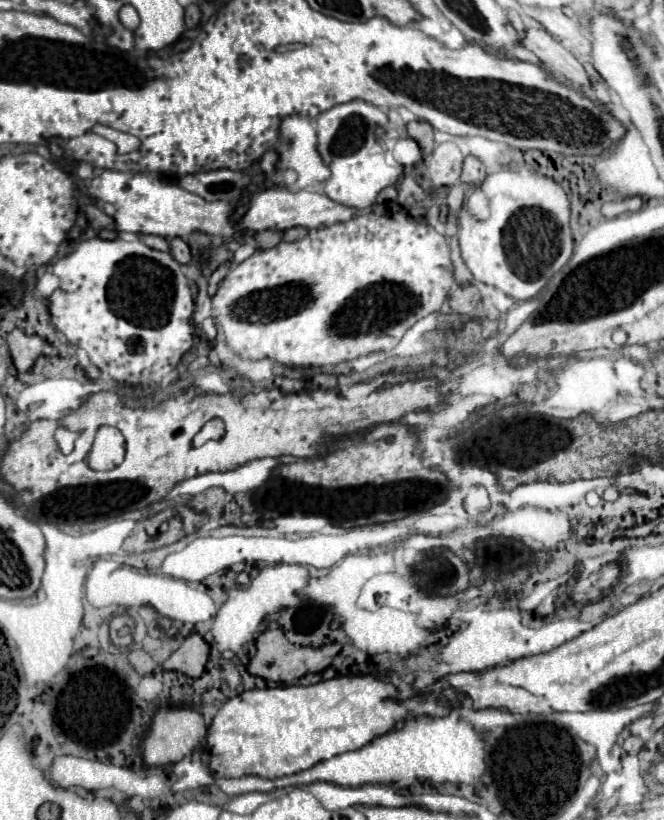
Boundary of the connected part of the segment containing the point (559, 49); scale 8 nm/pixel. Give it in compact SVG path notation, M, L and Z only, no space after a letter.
M528 29L524 39L520 41L522 47L530 49L550 71L562 73L566 79L570 79L574 85L588 83L588 75L578 59L572 57L570 51L566 51L556 39L552 39L546 31L540 29Z

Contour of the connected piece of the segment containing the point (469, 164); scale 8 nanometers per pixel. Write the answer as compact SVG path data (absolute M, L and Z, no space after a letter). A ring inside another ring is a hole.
M466 157L464 165L462 165L462 183L472 183L472 185L480 185L486 177L486 167L478 157Z

